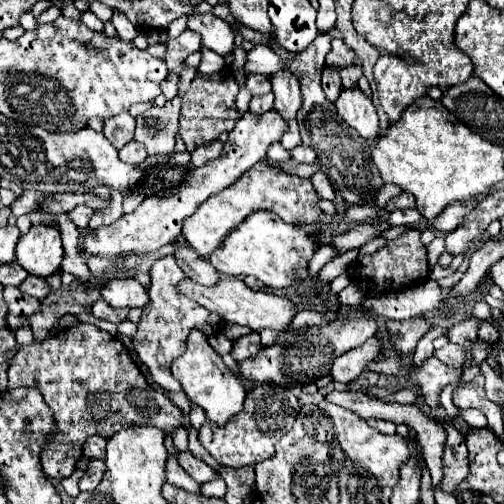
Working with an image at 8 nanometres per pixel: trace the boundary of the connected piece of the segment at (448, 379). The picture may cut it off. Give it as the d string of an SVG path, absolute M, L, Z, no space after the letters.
M436 357L426 359L424 365L420 369L414 367L414 373L412 373L412 381L418 381L426 395L426 405L430 405L434 409L440 407L440 393L444 391L444 387L448 387L448 385L462 387L464 385L460 381L460 377L462 377L460 369L444 365Z

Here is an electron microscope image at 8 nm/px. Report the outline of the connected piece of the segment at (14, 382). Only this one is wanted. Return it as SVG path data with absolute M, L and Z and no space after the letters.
M76 323L42 343L34 341L28 347L20 347L12 357L8 379L8 389L38 387L54 411L58 433L42 451L42 467L56 481L74 473L76 461L82 457L82 445L92 435L108 439L128 425L152 425L172 435L182 425L180 409L148 387L128 349L116 337L90 323Z

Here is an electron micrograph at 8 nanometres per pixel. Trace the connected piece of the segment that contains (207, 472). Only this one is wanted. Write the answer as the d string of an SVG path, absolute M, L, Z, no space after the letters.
M190 451L180 453L180 455L178 455L178 461L180 461L182 469L184 469L196 483L208 483L208 481L212 481L212 479L218 477L218 473L216 473L210 465L206 465L206 463L200 461L200 459L196 459Z

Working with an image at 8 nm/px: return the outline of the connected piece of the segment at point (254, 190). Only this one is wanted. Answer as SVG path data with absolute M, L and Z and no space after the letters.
M264 159L264 161L258 161L252 169L248 169L234 185L230 185L218 195L212 195L208 201L204 201L200 209L184 221L182 233L188 245L196 249L198 255L206 257L214 249L218 249L224 237L232 229L236 229L236 225L240 225L256 209L272 211L290 225L314 225L314 223L320 223L320 215L322 215L322 209L318 207L318 193L314 191L310 179L300 179L296 175L284 173L284 169Z

